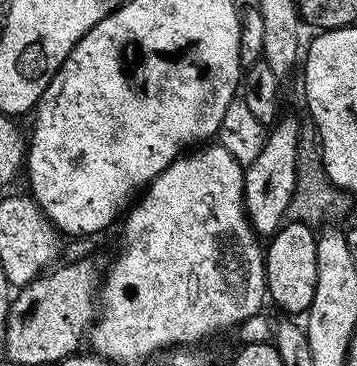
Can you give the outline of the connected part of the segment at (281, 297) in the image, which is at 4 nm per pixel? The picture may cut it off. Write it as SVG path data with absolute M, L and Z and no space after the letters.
M296 220L284 223L265 244L265 267L267 269L267 294L283 314L306 313L317 290L317 232L310 224Z

